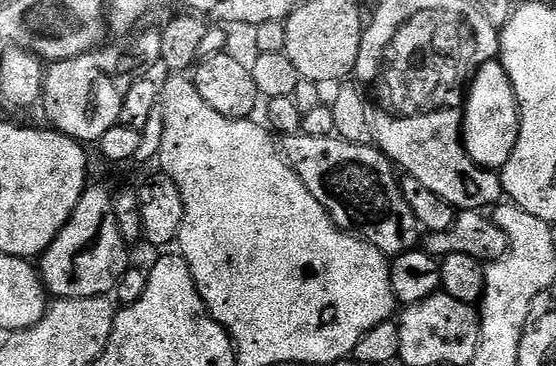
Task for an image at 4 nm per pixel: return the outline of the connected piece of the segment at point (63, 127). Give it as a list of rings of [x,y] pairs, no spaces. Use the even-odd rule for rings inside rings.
[[[112,44],[77,56],[73,60],[52,62],[43,76],[41,110],[47,113],[52,127],[60,134],[84,144],[98,143],[109,128],[119,125],[124,83],[119,83],[119,69],[123,66],[123,54]]]

